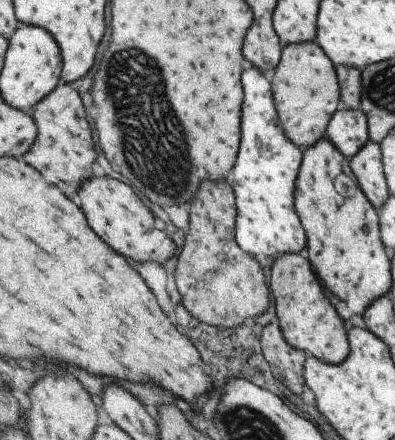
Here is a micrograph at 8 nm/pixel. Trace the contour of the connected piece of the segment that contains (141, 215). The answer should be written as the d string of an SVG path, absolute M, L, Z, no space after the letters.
M94 176L81 185L80 205L86 211L86 219L92 231L106 241L116 253L132 259L134 263L154 262L163 266L179 249L164 230L154 226L154 214L125 182L110 176Z

